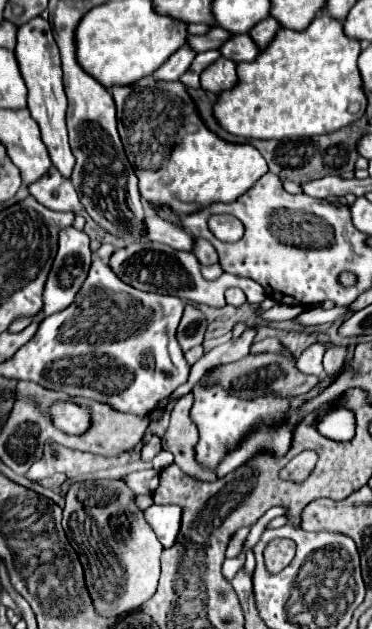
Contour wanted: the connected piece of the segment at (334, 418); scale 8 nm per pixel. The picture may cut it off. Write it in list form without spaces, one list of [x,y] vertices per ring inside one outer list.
[[[347,407],[329,409],[317,421],[319,435],[333,439],[333,441],[349,441],[355,435],[355,413]]]

